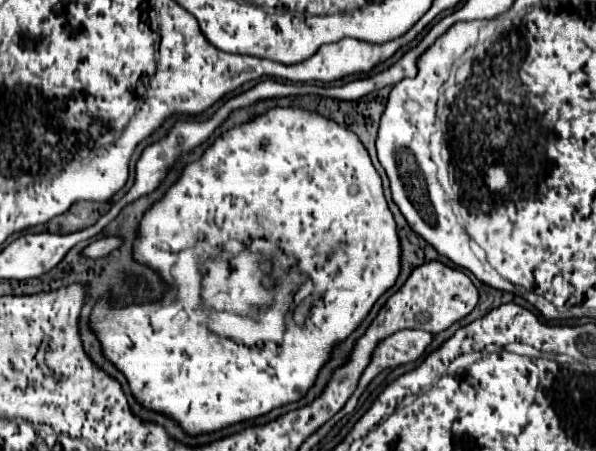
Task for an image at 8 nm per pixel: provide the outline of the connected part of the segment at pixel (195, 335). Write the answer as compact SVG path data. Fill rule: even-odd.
M278 107L278 109L270 109L270 111L266 111L266 113L264 113L264 115L258 115L258 117L256 117L256 119L254 119L254 121L250 121L250 123L246 123L246 125L240 125L240 127L236 127L236 129L230 129L230 131L228 131L228 133L224 133L224 135L222 135L222 137L220 137L220 139L216 139L216 141L214 141L214 143L212 143L212 145L210 145L210 147L208 147L208 149L206 149L206 153L204 153L204 157L202 157L202 159L200 159L200 161L194 161L194 163L190 163L190 165L188 165L188 167L186 167L186 169L184 169L184 171L182 171L182 175L180 175L180 179L178 179L178 181L176 181L176 183L174 183L174 185L172 185L172 187L170 187L170 189L168 189L168 191L166 191L166 195L164 195L164 197L162 197L162 199L160 199L160 201L156 201L156 203L154 203L154 205L152 205L152 207L150 207L150 209L148 209L148 213L146 213L146 217L144 217L144 219L142 219L142 223L140 223L140 231L138 231L138 233L140 233L140 245L138 245L138 247L136 247L136 249L134 249L134 257L136 257L136 259L138 259L138 261L140 261L140 263L146 263L146 265L150 265L150 267L156 267L156 269L158 269L158 271L160 271L160 275L162 275L162 277L164 277L164 281L168 281L168 285L170 285L170 289L169 289L169 290L168 290L168 291L166 291L166 293L165 293L165 294L164 294L164 295L163 295L163 297L162 297L162 300L160 300L160 301L158 301L158 302L156 302L156 303L150 303L150 304L149 304L149 305L147 305L147 304L142 304L142 305L135 305L135 304L133 304L133 305L131 305L131 306L126 306L126 309L120 309L120 311L112 311L112 309L108 309L108 305L106 305L106 303L104 303L104 301L100 301L100 303L98 303L98 305L96 305L96 307L94 307L94 311L92 311L92 317L90 317L90 323L92 323L92 329L94 329L94 331L96 331L96 335L98 335L98 339L100 339L100 343L102 343L102 351L104 351L104 355L106 355L106 357L108 357L108 359L110 359L110 361L112 361L112 363L114 363L114 365L116 365L116 367L118 367L118 369L120 369L120 371L122 371L122 373L124 373L124 377L126 377L126 379L128 379L128 385L130 385L130 389L132 389L132 393L134 393L134 397L136 397L136 399L138 399L138 401L140 401L140 403L142 403L142 405L144 405L144 407L148 407L148 409L154 409L154 411L160 411L160 413L166 413L166 415L170 415L170 417L172 417L172 419L176 419L176 421L178 421L178 423L180 423L180 425L182 425L182 429L184 429L184 431L186 431L186 433L190 433L190 435L198 435L198 433L210 433L210 431L218 431L218 429L222 429L222 427L228 427L228 425L234 425L234 423L238 423L238 421L246 421L246 419L254 419L254 417L258 417L258 415L264 415L264 413L268 413L268 411L272 411L272 409L274 409L274 407L280 407L280 405L284 405L284 403L292 403L292 401L298 401L298 399L300 399L300 397L302 397L302 395L304 395L304 393L306 393L306 391L308 391L308 389L310 389L310 385L312 385L312 383L314 383L314 379L316 379L316 375L318 375L318 371L320 371L320 367L322 367L322 365L324 365L324 363L326 363L326 359L328 359L328 357L330 357L330 351L332 351L332 347L334 347L334 345L336 345L336 343L338 343L338 341L344 341L344 339L346 339L346 337L348 337L348 335L350 335L350 333L352 333L352 331L354 331L354 329L356 329L356 327L358 327L358 325L360 325L360 321L362 321L362 319L364 319L364 317L366 317L366 315L368 315L368 311L370 311L370 309L372 309L372 305L374 305L374 303L376 303L376 299L378 299L378 297L380 297L380 296L381 296L381 295L382 295L382 294L383 294L383 293L384 293L384 292L386 292L386 291L387 291L387 290L388 290L388 289L390 289L390 288L391 288L391 287L392 287L392 286L393 286L393 285L394 285L394 284L395 284L395 282L396 282L396 280L397 280L397 277L398 277L398 276L399 276L399 274L400 274L400 269L401 269L401 262L400 262L400 257L401 257L401 247L400 247L400 241L398 241L398 235L396 235L396 223L394 223L394 217L392 217L392 213L390 213L390 209L389 209L389 207L388 207L388 203L387 203L387 201L386 201L386 199L384 199L384 193L382 193L382 181L380 181L380 175L378 175L378 173L376 173L376 169L374 169L374 165L372 165L372 161L370 161L370 157L368 157L368 151L366 151L366 149L364 149L364 145L362 145L362 143L360 143L360 141L358 141L358 137L356 137L356 135L354 135L354 133L352 133L352 131L348 131L348 129L344 129L344 127L340 127L340 125L338 125L338 123L334 123L334 121L330 121L330 119L326 119L326 117L322 117L322 115L316 115L316 113L310 113L310 111L302 111L302 109L290 109L290 107L286 107L286 109L282 109L282 107ZM256 237L264 237L264 239L262 239L262 238L259 238L259 241L260 241L260 242L261 242L261 252L262 252L262 253L264 253L264 254L266 254L266 256L267 256L267 258L268 258L268 259L270 259L270 260L271 260L271 261L272 261L272 262L273 262L273 264L274 264L274 269L276 269L276 270L274 270L274 272L273 272L273 275L274 275L274 278L275 278L275 287L274 287L274 289L272 289L272 293L273 293L273 295L274 295L274 297L275 297L275 301L274 301L274 302L273 302L273 303L272 303L272 305L268 305L268 303L270 303L270 301L272 301L272 295L270 295L270 291L268 291L268 289L270 289L270 287L272 287L272 281L270 281L270 271L272 271L272 265L270 265L270 263L268 263L268 261L264 261L264 259L262 259L262 257L260 257L260 255L254 255L254 253L250 253L250 251L248 251L248 249L244 249L244 251L242 251L242 253L240 253L240 255L238 255L238 257L236 257L236 259L234 259L234 261L232 261L232 265L228 265L228 263L226 263L226 257L228 257L228 253L226 253L226 251L222 251L222 253L220 253L220 255L222 255L222 257L220 257L220 259L214 259L214 261L210 261L210 263L208 263L208 265L206 265L206 277L204 277L204 301L206 301L206 305L212 305L212 307L216 307L216 309L226 309L226 311L232 311L232 313L227 313L227 312L218 312L218 313L216 313L216 312L215 312L215 311L213 311L213 310L209 310L209 313L208 313L208 315L207 315L207 316L206 316L206 313L205 313L205 312L203 312L203 310L202 310L202 309L201 309L201 306L200 306L200 305L201 305L201 303L202 303L202 301L201 301L201 300L200 300L200 289L202 289L202 285L198 285L198 260L206 260L206 252L202 252L202 251L208 251L208 250L210 250L210 249L220 249L220 245L226 245L226 243L227 243L227 245L226 245L226 246L225 246L225 247L226 247L226 249L227 249L227 250L228 250L228 251L229 251L229 252L231 252L231 253L232 253L232 254L238 254L238 253L239 253L239 252L240 252L240 251L241 251L241 250L242 250L242 248L243 248L243 247L242 247L242 246L243 246L243 245L242 245L242 244L241 244L241 243L244 243L244 245L248 245L248 243L250 243L250 241L252 241L252 239L256 239ZM292 266L294 266L294 269L296 269L296 271L298 271L298 272L296 272L296 271L295 271L295 272L289 272L289 273L287 273L287 274L286 274L286 273L285 273L285 272L284 272L284 271L283 271L283 270L281 270L281 269L286 269L286 267L287 267L287 268L288 268L288 269L290 269L290 268L291 268L291 267L292 267ZM308 295L312 295L312 297L314 297L314 303L312 303L312 309L310 309L310 315L308 315L308 319L306 319L306 323L304 323L304 325L296 325L296 323L294 323L294 319L292 319L292 311L290 311L290 308L291 308L291 300L293 300L293 296L294 296L294 301L292 301L292 307L294 307L294 305L298 305L298 303L302 303L302 301L304 301L304 299L306 299L306 297L308 297ZM163 300L164 300L164 301L174 301L174 303L175 303L175 304L169 304L169 306L163 306ZM194 319L204 319L204 320L205 320L205 325L202 325L202 323L198 323L198 321L194 321Z

